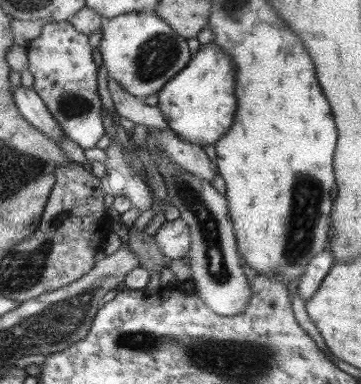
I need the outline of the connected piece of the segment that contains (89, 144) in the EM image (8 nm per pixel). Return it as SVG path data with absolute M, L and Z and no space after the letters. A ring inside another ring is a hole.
M67 21L45 22L40 34L25 47L27 67L33 77L32 90L41 98L51 117L59 124L62 133L81 149L91 149L104 134L102 108L97 96L96 73L98 68L91 58L87 36L75 30Z

